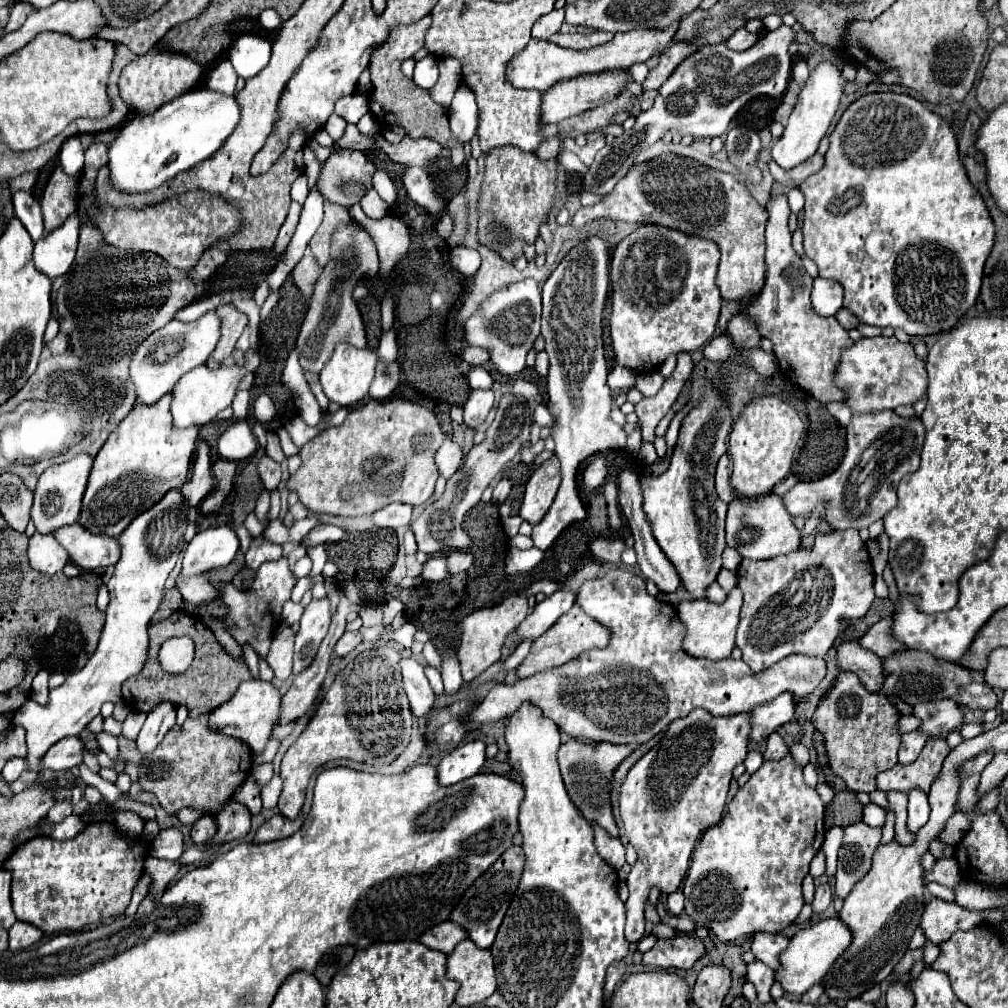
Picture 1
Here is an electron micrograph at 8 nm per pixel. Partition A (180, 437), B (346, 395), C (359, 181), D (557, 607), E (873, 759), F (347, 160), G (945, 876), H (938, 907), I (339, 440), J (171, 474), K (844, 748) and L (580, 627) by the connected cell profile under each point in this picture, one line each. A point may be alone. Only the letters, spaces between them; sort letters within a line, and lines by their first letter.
A J
B
C F
D
E K
G
H
I
L

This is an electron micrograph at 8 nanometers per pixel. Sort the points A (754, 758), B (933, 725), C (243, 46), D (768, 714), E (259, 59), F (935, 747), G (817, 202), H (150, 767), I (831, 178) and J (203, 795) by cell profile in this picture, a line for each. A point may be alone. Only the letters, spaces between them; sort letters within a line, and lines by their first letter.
A
B
C E
D
F
G I
H J

